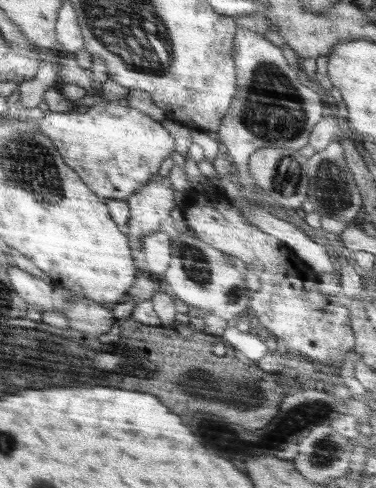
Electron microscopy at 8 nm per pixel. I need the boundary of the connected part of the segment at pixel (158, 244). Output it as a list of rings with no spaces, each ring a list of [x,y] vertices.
[[[165,231],[150,233],[141,238],[141,264],[145,272],[162,277],[172,260],[171,234]]]

